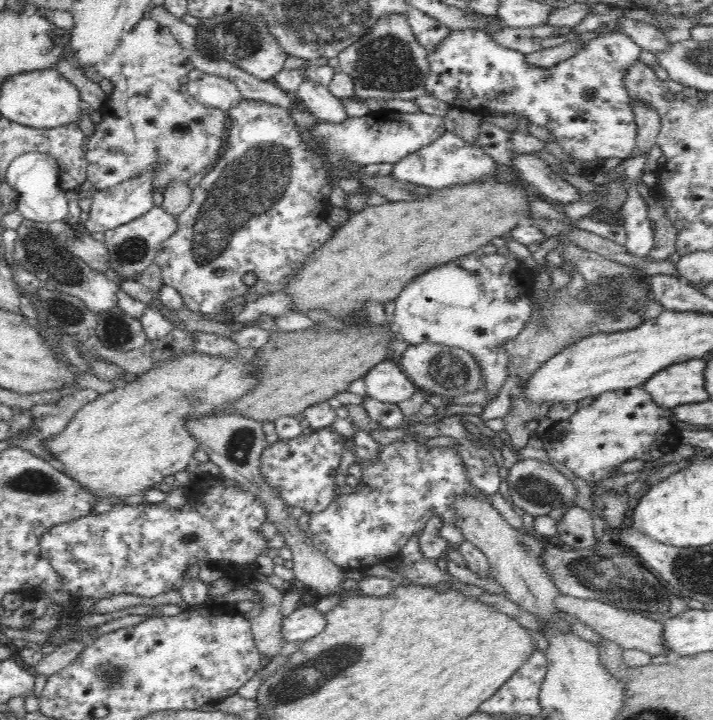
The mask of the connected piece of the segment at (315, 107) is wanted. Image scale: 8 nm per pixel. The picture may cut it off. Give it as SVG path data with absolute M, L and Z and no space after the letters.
M308 66L300 68L304 78L302 78L302 84L293 96L300 100L319 120L333 122L334 124L348 120L348 114L344 109L345 101L334 96L329 91L329 87L314 84L313 80L307 77L307 68Z

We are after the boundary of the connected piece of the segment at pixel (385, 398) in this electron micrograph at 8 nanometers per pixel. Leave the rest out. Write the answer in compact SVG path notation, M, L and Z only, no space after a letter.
M394 360L379 362L363 379L367 388L366 396L383 403L397 405L418 390Z

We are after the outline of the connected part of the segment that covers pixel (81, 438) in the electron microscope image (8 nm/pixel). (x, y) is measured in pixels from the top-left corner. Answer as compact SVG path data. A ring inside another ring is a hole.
M240 348L239 357L227 358L210 356L206 353L190 353L173 359L162 361L157 367L142 373L128 384L116 386L111 391L102 393L96 400L84 404L64 432L54 438L43 440L43 446L49 450L54 459L52 466L58 467L62 473L84 485L98 500L112 496L127 497L152 488L154 484L162 482L165 476L186 470L194 461L194 453L198 450L198 441L188 431L186 422L192 417L194 420L202 416L216 416L224 408L228 408L244 396L248 390L256 388L260 379L256 377L254 353L258 349Z

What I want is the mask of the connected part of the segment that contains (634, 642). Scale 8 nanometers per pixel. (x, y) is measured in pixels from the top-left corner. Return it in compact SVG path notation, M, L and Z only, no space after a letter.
M565 594L558 595L553 603L558 610L578 618L584 624L591 626L594 632L600 634L601 637L618 643L623 650L637 649L650 654L652 657L667 656L673 658L672 655L669 655L669 648L666 647L664 637L662 637L664 636L664 623L662 621L652 620L651 616L645 617L639 612L627 611L610 603L576 598Z

